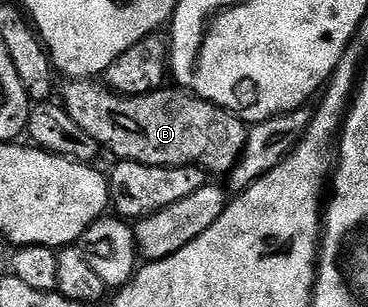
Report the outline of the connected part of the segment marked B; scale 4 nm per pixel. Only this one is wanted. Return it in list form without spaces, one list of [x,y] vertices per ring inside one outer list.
[[[66,80],[60,86],[60,102],[67,115],[98,142],[103,151],[111,150],[115,159],[145,166],[201,166],[207,175],[229,175],[240,160],[246,143],[247,123],[232,112],[181,88],[165,87],[153,94],[116,94],[98,80]]]

